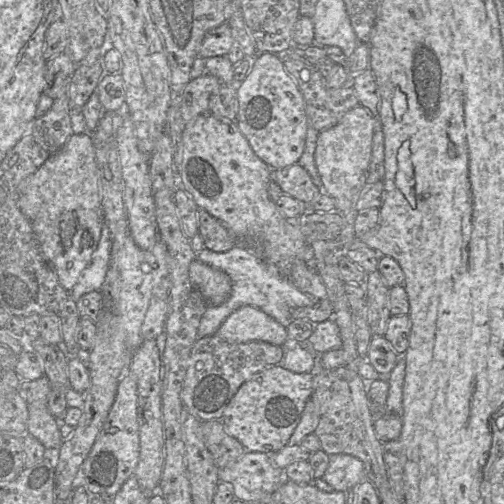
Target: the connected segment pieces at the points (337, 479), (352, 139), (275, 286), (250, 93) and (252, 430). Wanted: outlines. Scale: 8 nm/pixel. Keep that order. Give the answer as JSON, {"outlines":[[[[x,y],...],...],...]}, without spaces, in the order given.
{"outlines":[[[[347,454],[330,455],[323,480],[337,492],[348,493],[366,479],[364,465],[358,458]]],[[[362,105],[349,110],[333,127],[319,132],[315,150],[315,165],[322,182],[322,191],[331,196],[336,211],[344,218],[344,227],[337,241],[355,239],[354,222],[358,211],[355,208],[359,194],[366,184],[371,160],[374,135],[374,116]]],[[[236,245],[227,252],[214,252],[204,248],[197,254],[197,259],[225,272],[232,283],[230,297],[224,304],[207,307],[198,329],[198,339],[215,335],[228,316],[243,306],[256,307],[287,327],[292,321],[291,310],[293,308],[312,306],[316,301],[313,297],[299,290],[287,276],[269,266],[261,259],[260,255],[245,245]]],[[[258,53],[243,82],[236,84],[236,124],[252,150],[271,170],[291,166],[300,159],[309,127],[303,95],[296,81],[274,53]]],[[[277,365],[255,374],[246,381],[233,396],[223,412],[221,422],[229,435],[237,439],[247,452],[274,455],[288,445],[289,439],[298,425],[305,405],[318,388],[317,374],[297,374]]]]}

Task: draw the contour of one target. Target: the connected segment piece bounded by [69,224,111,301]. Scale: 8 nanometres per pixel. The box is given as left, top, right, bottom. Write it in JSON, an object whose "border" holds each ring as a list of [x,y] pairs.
{"border":[[[104,224],[98,246],[89,265],[81,273],[69,296],[78,301],[83,295],[102,291],[105,286],[111,256],[111,234]]]}

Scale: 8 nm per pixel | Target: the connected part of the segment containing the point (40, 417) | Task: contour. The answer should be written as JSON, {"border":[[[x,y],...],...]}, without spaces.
{"border":[[[29,407],[27,432],[38,439],[47,450],[56,450],[62,441],[60,426],[62,420],[56,419],[48,407]]]}

